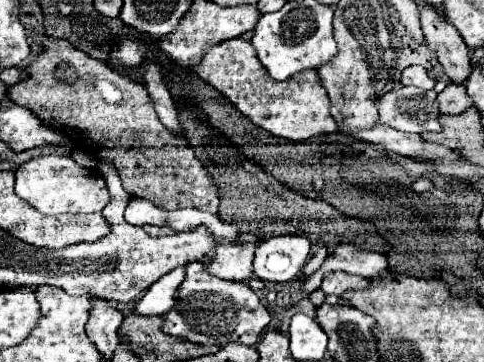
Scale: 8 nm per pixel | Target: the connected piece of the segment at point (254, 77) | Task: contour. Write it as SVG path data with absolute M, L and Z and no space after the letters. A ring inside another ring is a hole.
M241 37L211 47L195 73L219 89L255 125L267 129L277 137L289 141L305 141L315 135L337 131L337 123L329 109L329 95L315 69L305 69L287 81L275 81L257 59L255 47Z

